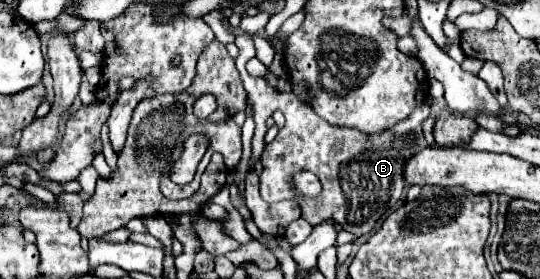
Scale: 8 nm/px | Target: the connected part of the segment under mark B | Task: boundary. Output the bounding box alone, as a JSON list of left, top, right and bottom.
[234,35,440,239]

